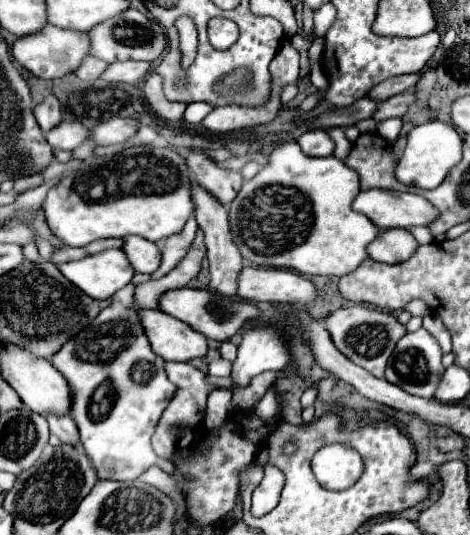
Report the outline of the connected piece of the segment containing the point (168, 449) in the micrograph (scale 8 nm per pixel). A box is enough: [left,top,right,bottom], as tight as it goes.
[152,363,218,461]

